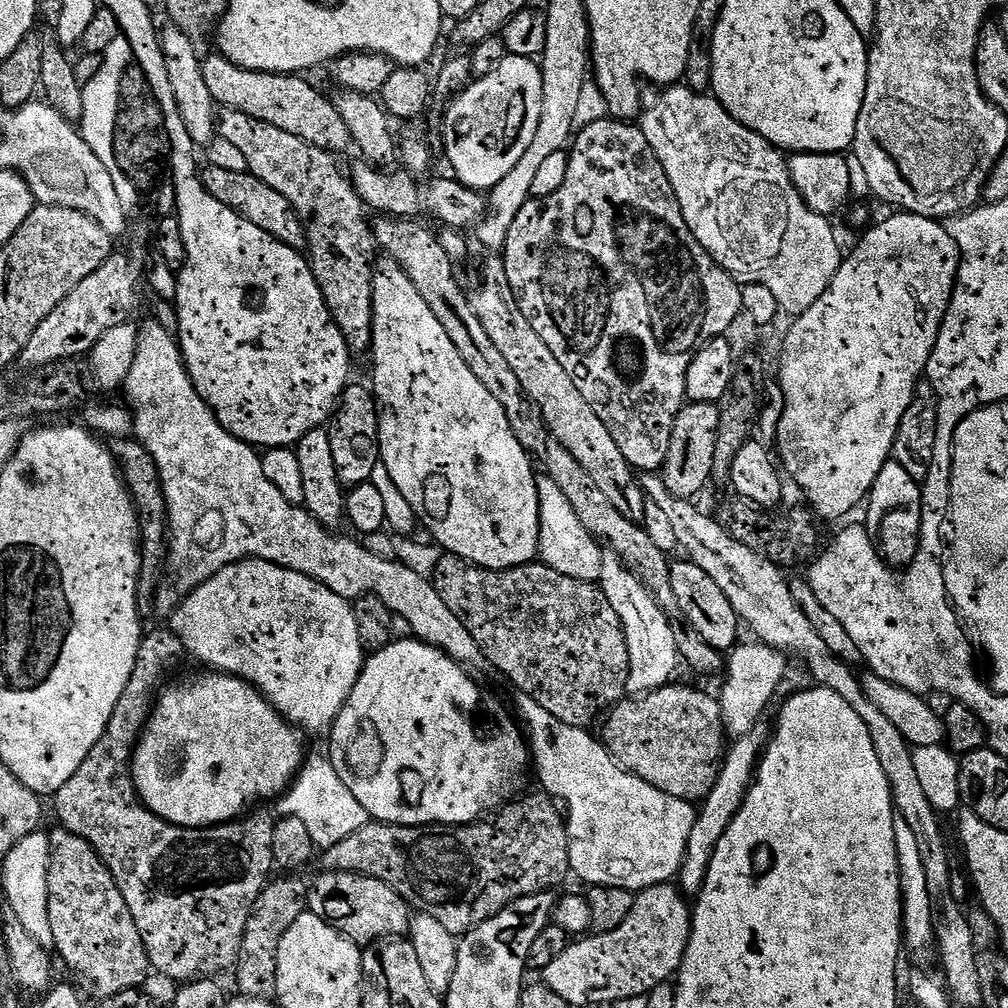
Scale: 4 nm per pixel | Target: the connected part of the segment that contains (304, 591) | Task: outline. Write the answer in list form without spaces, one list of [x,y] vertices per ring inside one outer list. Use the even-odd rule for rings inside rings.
[[[242,560],[239,564],[228,564],[220,572],[215,572],[205,583],[200,584],[181,599],[176,611],[170,617],[172,633],[184,644],[185,653],[190,657],[197,656],[202,663],[208,664],[209,669],[225,673],[230,676],[239,676],[241,680],[252,685],[261,696],[267,698],[276,707],[276,711],[288,721],[289,724],[308,732],[327,733],[336,723],[342,706],[350,698],[354,686],[358,682],[361,670],[364,669],[366,653],[362,642],[358,638],[358,622],[352,612],[352,604],[343,600],[334,590],[326,590],[314,578],[306,578],[306,574],[298,574],[294,570],[286,570],[277,564],[265,560]]]

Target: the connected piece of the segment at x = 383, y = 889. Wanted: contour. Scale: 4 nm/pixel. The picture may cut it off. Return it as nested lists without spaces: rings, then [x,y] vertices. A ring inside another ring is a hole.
[[[321,871],[316,881],[308,884],[308,911],[326,921],[331,928],[337,928],[347,940],[361,946],[375,944],[378,940],[400,938],[411,929],[413,913],[410,906],[386,882],[369,876],[359,876],[353,872]]]

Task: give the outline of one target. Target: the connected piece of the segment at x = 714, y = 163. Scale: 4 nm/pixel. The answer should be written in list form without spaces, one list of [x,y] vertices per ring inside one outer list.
[[[668,86],[661,92],[664,93],[649,108],[647,105],[643,109],[638,120],[638,127],[646,134],[646,142],[650,142],[654,154],[658,154],[658,162],[662,162],[662,170],[666,170],[666,178],[670,178],[670,186],[674,186],[678,206],[682,210],[690,230],[697,236],[698,242],[711,254],[712,261],[719,264],[724,271],[729,272],[733,278],[738,278],[741,285],[761,284],[767,286],[774,294],[774,298],[778,298],[781,309],[785,313],[789,312],[789,317],[795,318],[806,310],[810,310],[810,306],[814,306],[814,302],[818,302],[818,298],[822,298],[822,294],[826,294],[834,274],[838,274],[842,263],[842,251],[840,252],[840,244],[836,241],[835,230],[828,225],[831,224],[829,217],[820,216],[814,210],[810,210],[810,206],[800,197],[790,178],[785,157],[780,149],[770,142],[766,142],[758,134],[754,134],[754,130],[742,126],[723,108],[715,95],[697,94],[693,88],[687,86]]]

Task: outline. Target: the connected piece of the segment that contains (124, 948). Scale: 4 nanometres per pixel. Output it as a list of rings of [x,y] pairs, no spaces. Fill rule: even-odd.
[[[56,826],[48,832],[50,842],[50,874],[48,875],[48,897],[50,898],[50,930],[54,930],[54,952],[61,956],[78,975],[92,983],[100,998],[117,996],[120,992],[139,989],[148,980],[150,965],[146,946],[138,926],[134,926],[134,914],[122,898],[122,890],[114,882],[110,870],[102,858],[78,834],[67,832]]]

